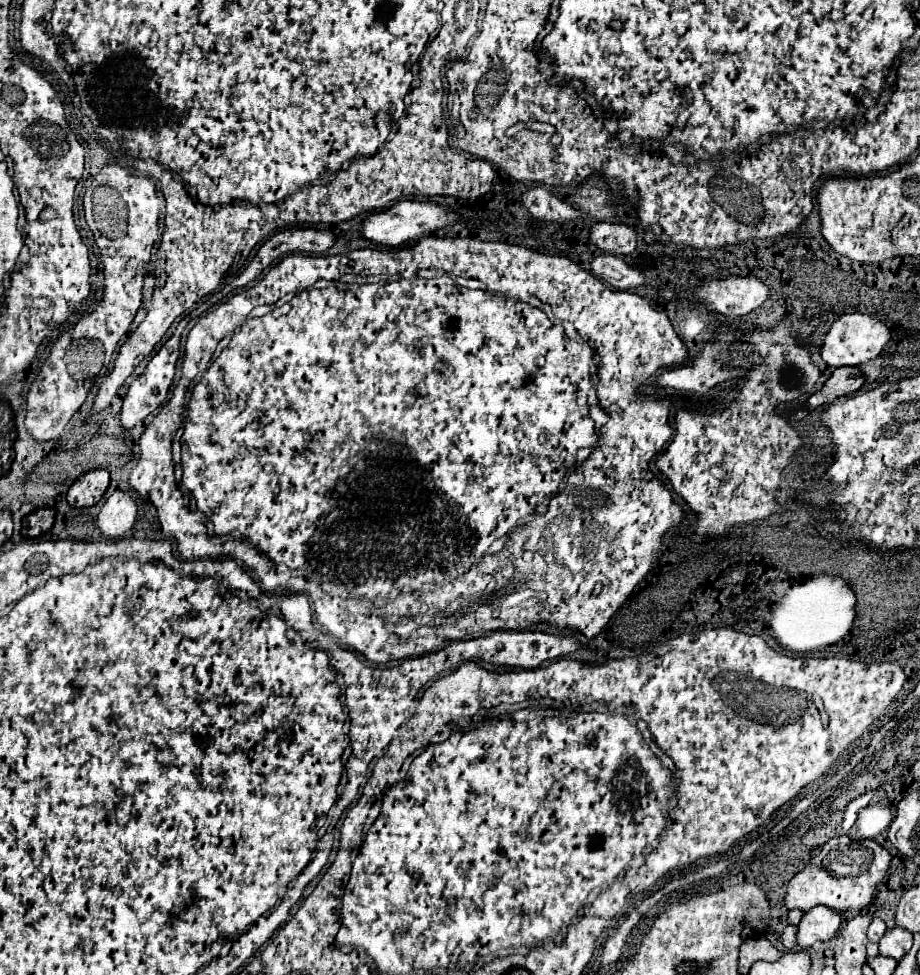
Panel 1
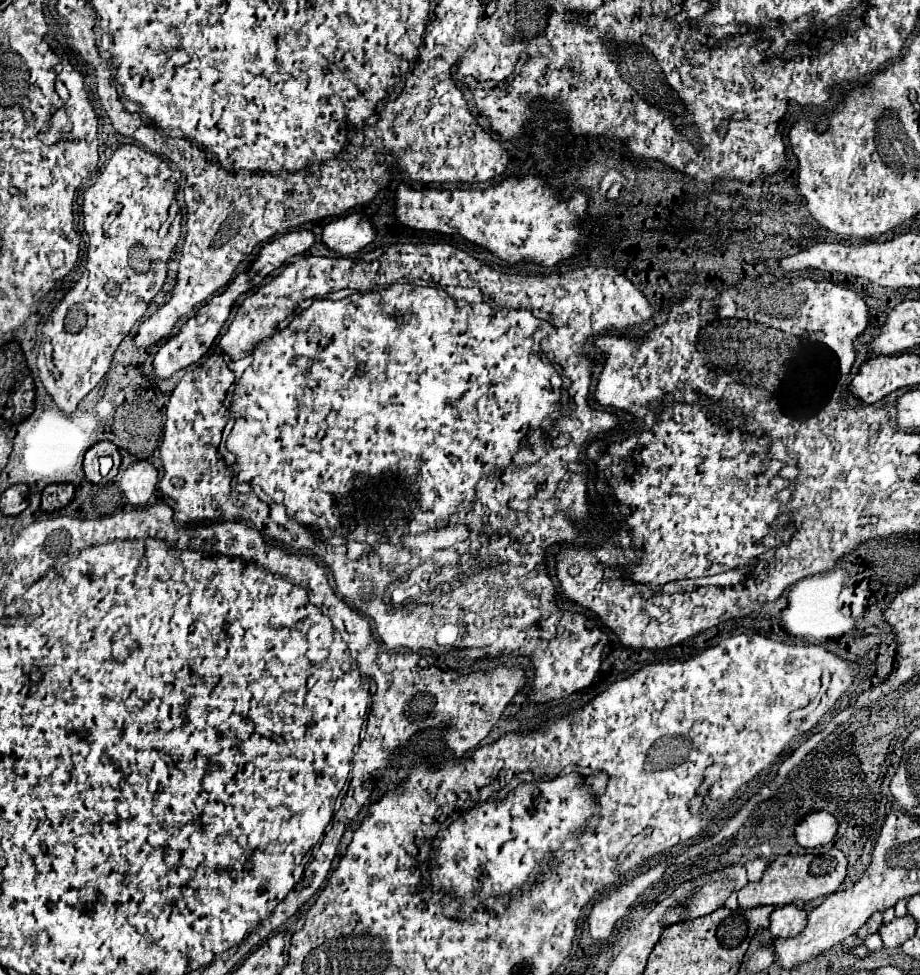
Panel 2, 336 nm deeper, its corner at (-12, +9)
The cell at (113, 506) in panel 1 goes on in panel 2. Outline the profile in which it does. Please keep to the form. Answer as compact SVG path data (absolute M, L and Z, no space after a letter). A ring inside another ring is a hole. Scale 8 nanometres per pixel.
M147 460L133 462L123 472L121 490L125 492L127 500L133 506L145 506L147 500L151 498L151 494L155 492L157 476L159 476L159 472L157 472L157 468L151 462L147 462Z

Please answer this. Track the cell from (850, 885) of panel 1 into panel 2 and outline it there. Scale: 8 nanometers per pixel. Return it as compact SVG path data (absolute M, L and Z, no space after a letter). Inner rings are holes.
M777 856L765 870L759 882L749 882L737 894L741 908L755 908L755 906L785 906L785 904L805 904L809 900L833 894L839 884L845 880L847 874L847 858L845 856L831 856L831 864L827 864L825 872L815 872L811 868L815 856Z

